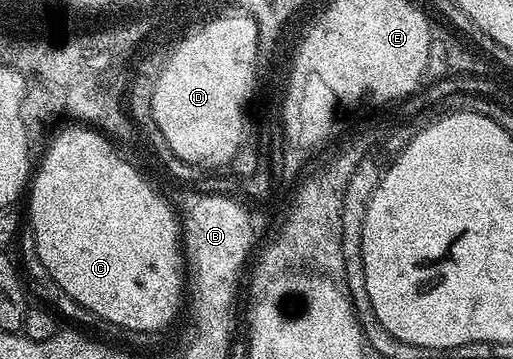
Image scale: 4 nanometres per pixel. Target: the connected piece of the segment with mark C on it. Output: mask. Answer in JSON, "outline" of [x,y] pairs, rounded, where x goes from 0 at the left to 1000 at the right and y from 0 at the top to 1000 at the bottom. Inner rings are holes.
{"outline":[[[177,351],[148,354],[156,357],[125,357],[103,384],[86,437],[74,446],[74,465],[58,501],[58,532],[51,554],[55,552],[55,613],[62,621],[58,643],[70,677],[70,705],[92,777],[101,777],[123,822],[175,864],[205,905],[220,903],[222,911],[244,914],[250,925],[304,925],[310,914],[324,911],[349,869],[353,877],[355,838],[363,825],[363,727],[355,699],[355,635],[347,621],[347,602],[343,613],[333,574],[288,515],[287,496],[246,437],[234,435],[236,415],[203,368]]]}

